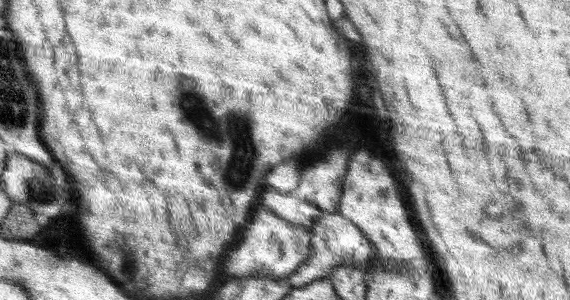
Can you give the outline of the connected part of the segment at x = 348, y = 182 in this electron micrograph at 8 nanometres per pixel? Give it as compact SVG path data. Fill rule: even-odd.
M366 149L356 151L347 163L343 194L337 207L337 212L358 227L372 244L373 255L369 266L373 265L373 262L382 261L396 261L402 266L404 262L411 263L412 259L422 259L425 254L408 218L402 195L396 186L396 179L391 174L391 167L388 167L389 163L386 165L382 159L374 157Z

